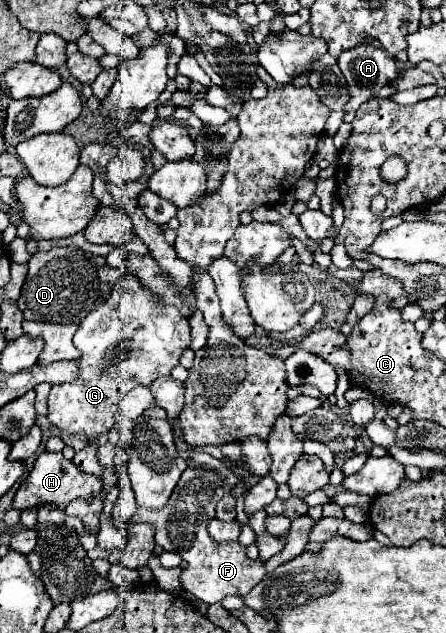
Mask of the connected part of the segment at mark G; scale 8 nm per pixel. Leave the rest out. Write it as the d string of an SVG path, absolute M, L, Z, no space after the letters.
M126 273L114 285L108 301L80 323L74 345L82 351L80 373L72 383L52 385L46 417L62 431L94 437L112 429L124 395L138 385L150 387L154 379L170 375L184 349L190 347L190 323L176 307L152 303L150 289Z

